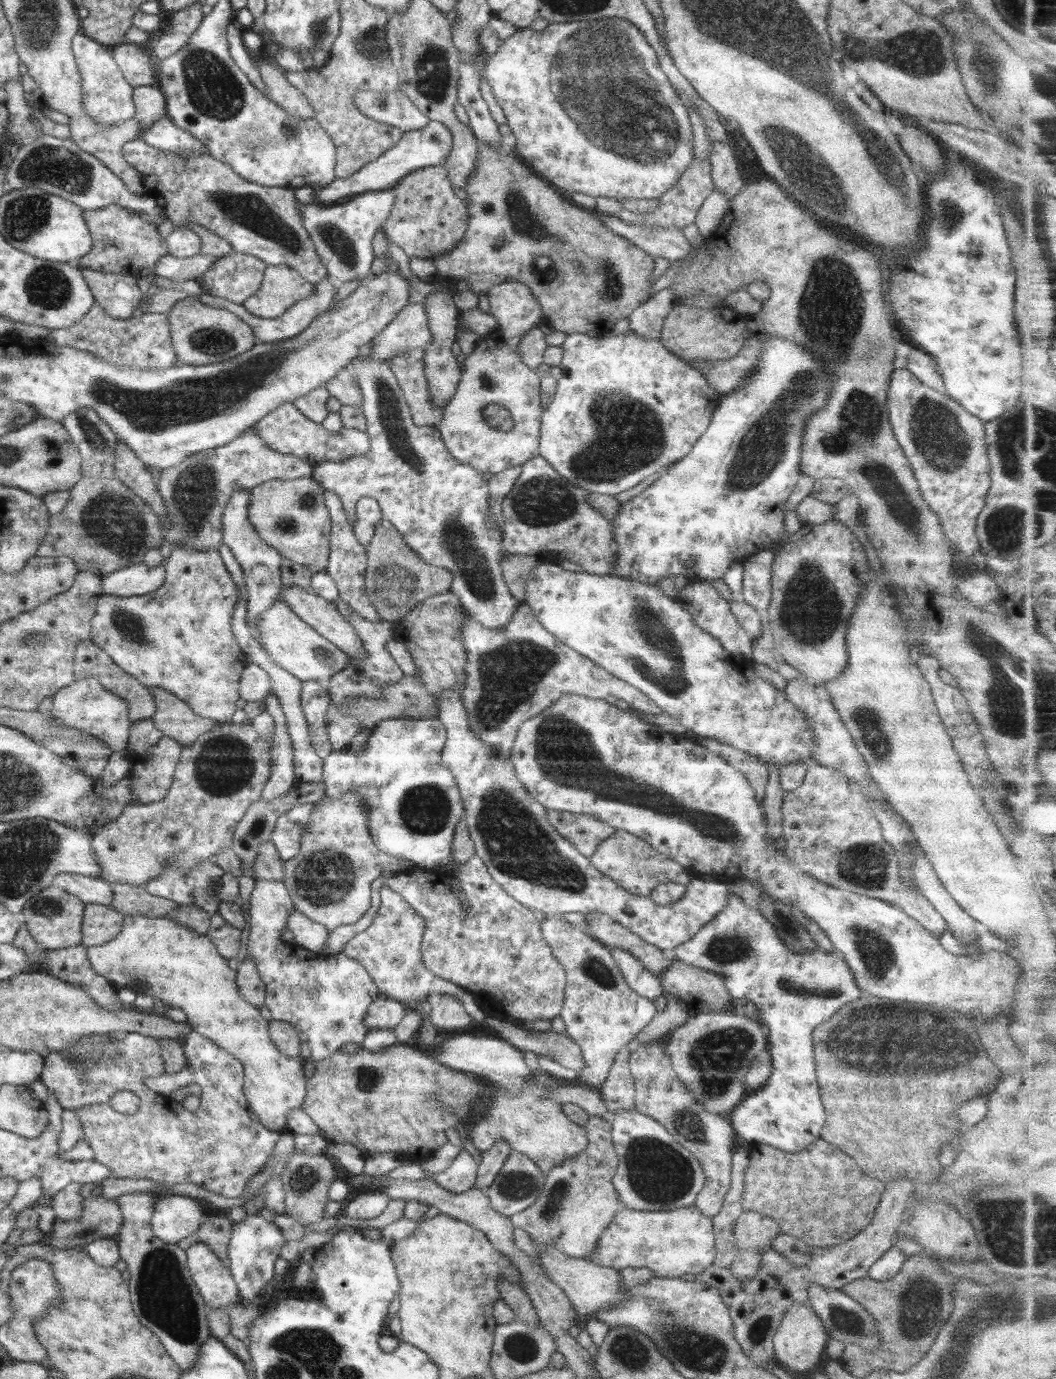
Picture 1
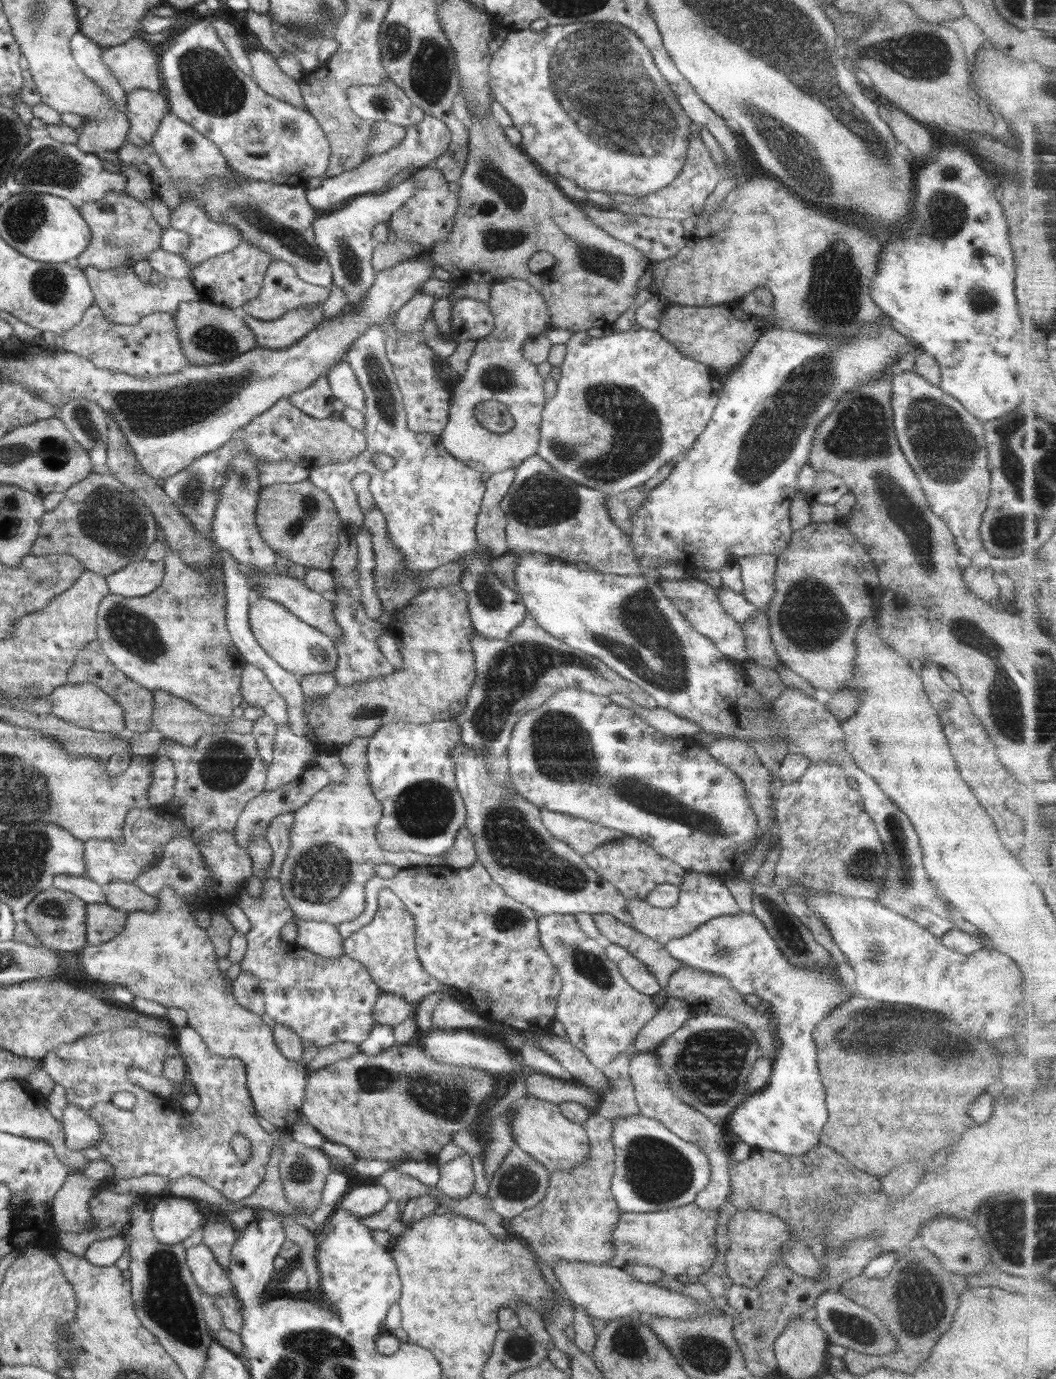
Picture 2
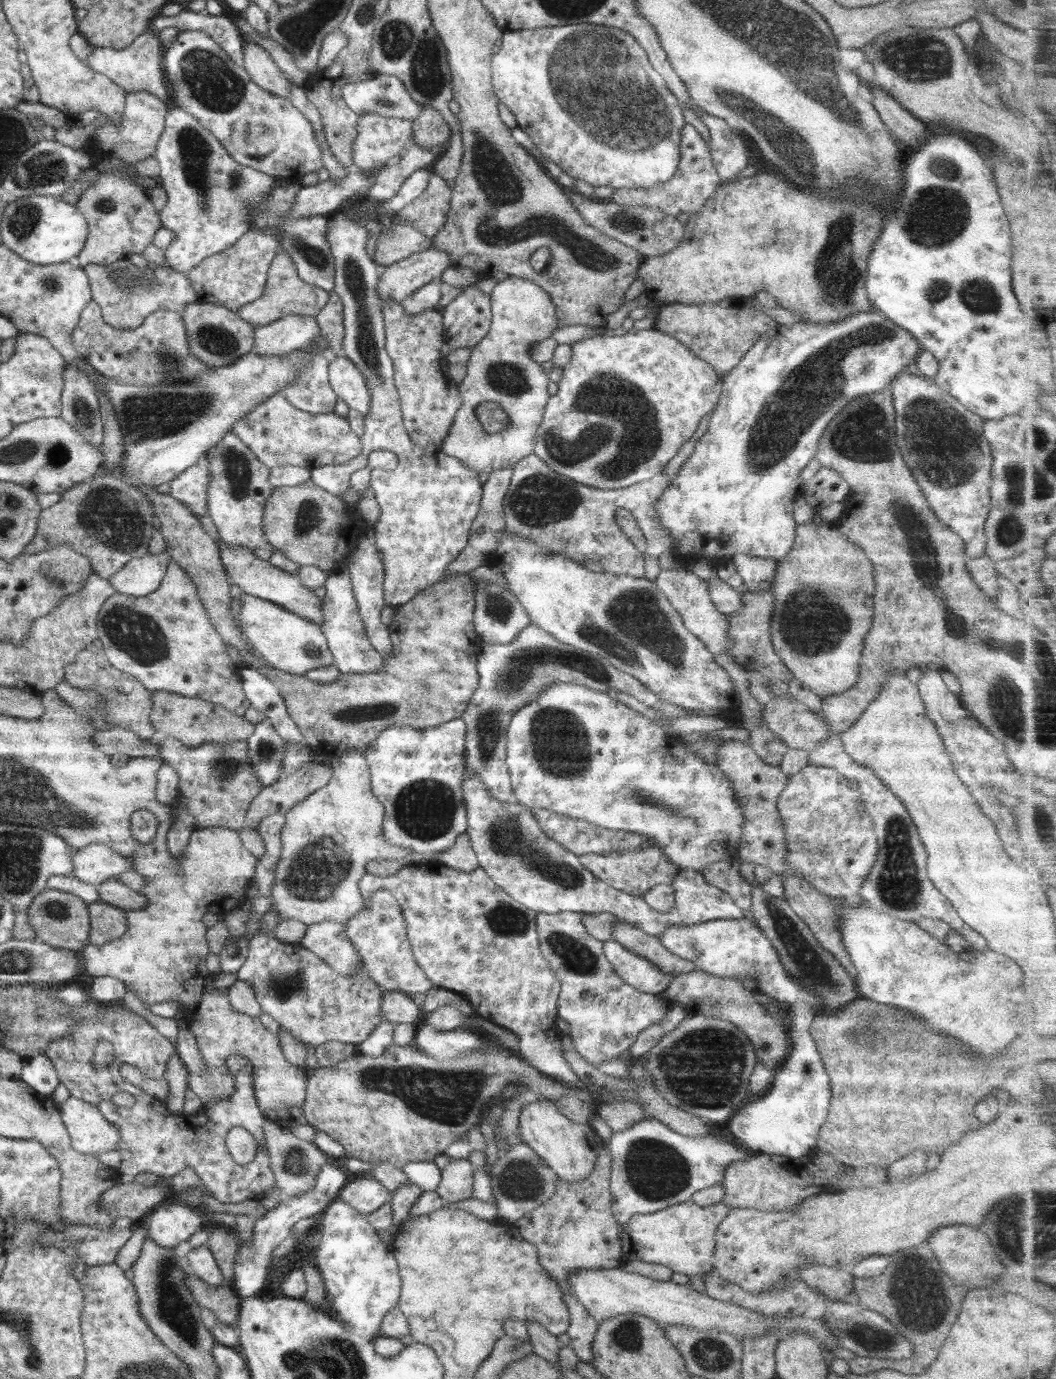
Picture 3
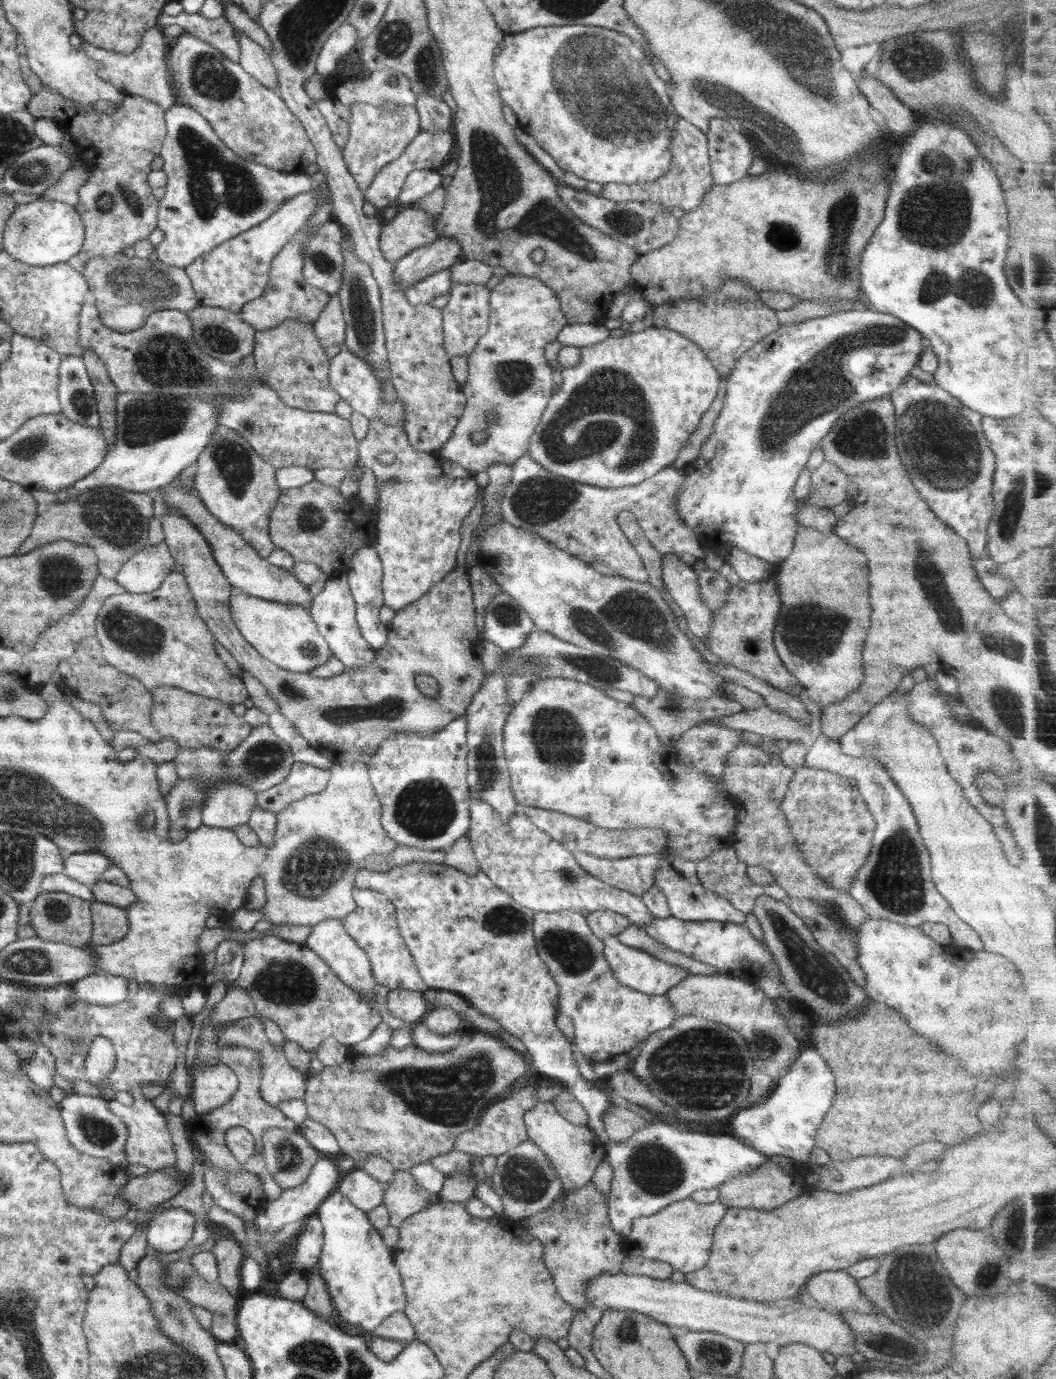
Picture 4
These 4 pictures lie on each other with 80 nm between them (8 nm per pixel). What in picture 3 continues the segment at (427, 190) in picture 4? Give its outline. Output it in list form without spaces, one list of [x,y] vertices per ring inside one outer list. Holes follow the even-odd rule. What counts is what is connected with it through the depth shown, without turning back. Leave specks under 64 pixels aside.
[[[431,168],[415,170],[398,189],[398,192],[385,203],[379,203],[368,198],[359,202],[360,208],[356,208],[356,214],[342,214],[335,212],[329,215],[328,234],[326,241],[330,245],[336,266],[334,274],[335,290],[340,297],[343,306],[345,335],[342,340],[342,357],[349,358],[356,368],[366,379],[366,386],[370,391],[369,411],[364,415],[365,431],[361,436],[362,452],[351,461],[342,464],[327,464],[314,468],[311,471],[311,482],[318,487],[334,493],[340,499],[344,499],[348,491],[350,475],[361,468],[368,466],[368,455],[373,450],[389,450],[398,457],[396,469],[383,470],[374,468],[371,470],[372,491],[374,491],[381,513],[378,522],[375,524],[375,543],[380,554],[383,556],[385,568],[385,579],[383,580],[383,595],[388,605],[397,608],[416,596],[422,589],[430,588],[431,584],[440,580],[446,573],[446,568],[450,566],[450,561],[454,560],[466,548],[469,539],[469,530],[478,514],[481,505],[483,485],[478,479],[478,473],[468,468],[458,459],[444,454],[441,445],[429,444],[421,447],[412,442],[408,436],[401,408],[399,405],[399,394],[395,387],[395,378],[392,359],[387,354],[385,348],[385,326],[383,323],[383,301],[377,294],[378,282],[382,269],[366,254],[366,229],[364,222],[368,217],[377,220],[381,214],[396,215],[402,208],[405,208],[410,201],[418,198],[428,186]]]

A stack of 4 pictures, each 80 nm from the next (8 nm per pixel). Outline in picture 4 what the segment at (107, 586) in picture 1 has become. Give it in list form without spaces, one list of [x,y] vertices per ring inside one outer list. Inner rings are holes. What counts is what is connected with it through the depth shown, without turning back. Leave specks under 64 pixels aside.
[[[165,541],[160,544],[147,544],[140,552],[129,558],[116,574],[116,582],[125,588],[126,593],[142,594],[144,592],[154,592],[165,579],[167,574],[178,571],[178,564],[170,554]]]

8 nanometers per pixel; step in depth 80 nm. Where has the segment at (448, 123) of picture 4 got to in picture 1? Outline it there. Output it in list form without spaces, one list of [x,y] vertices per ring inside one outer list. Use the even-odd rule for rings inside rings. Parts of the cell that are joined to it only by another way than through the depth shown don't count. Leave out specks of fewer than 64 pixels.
[[[430,120],[429,123],[420,130],[412,130],[403,133],[403,137],[392,148],[389,148],[382,156],[376,160],[366,163],[358,172],[348,178],[335,178],[328,186],[322,187],[319,194],[315,193],[314,202],[329,207],[338,204],[338,200],[346,196],[357,195],[366,191],[381,191],[392,189],[395,184],[404,178],[408,173],[425,166],[442,164],[453,143],[452,133],[440,121]]]

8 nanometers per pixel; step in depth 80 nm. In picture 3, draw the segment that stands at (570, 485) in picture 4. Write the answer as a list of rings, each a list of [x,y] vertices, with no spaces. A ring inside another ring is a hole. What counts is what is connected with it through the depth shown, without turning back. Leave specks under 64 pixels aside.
[[[534,453],[513,464],[511,469],[511,484],[502,503],[506,528],[522,538],[533,540],[546,550],[577,562],[592,560],[602,564],[604,570],[614,572],[614,575],[645,577],[643,553],[616,524],[617,508],[629,510],[639,521],[643,534],[652,538],[652,554],[660,556],[662,552],[675,548],[675,538],[659,524],[655,511],[655,504],[672,482],[662,473],[629,488],[609,490],[573,482],[554,472]]]

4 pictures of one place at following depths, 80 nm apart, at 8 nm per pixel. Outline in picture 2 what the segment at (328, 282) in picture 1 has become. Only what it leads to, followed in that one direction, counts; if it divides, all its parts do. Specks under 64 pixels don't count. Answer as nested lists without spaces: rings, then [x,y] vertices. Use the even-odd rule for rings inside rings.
[[[323,304],[311,309],[297,308],[274,320],[253,319],[252,316],[246,315],[241,307],[234,311],[252,329],[257,347],[264,350],[290,348],[323,320]]]

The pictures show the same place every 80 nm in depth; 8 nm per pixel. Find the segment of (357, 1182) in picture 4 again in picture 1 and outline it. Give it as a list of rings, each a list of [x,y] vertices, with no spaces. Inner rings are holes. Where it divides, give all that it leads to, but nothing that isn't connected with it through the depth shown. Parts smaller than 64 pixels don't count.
[[[377,1188],[352,1198],[342,1206],[340,1214],[348,1219],[372,1219],[386,1210],[390,1200],[382,1188]]]

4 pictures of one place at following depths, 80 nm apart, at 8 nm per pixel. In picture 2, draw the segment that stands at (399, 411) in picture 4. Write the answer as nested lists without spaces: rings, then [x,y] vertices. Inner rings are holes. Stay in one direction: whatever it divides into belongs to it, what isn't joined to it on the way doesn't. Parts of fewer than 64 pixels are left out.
[[[341,359],[326,373],[335,398],[363,412],[365,396],[352,367]]]

